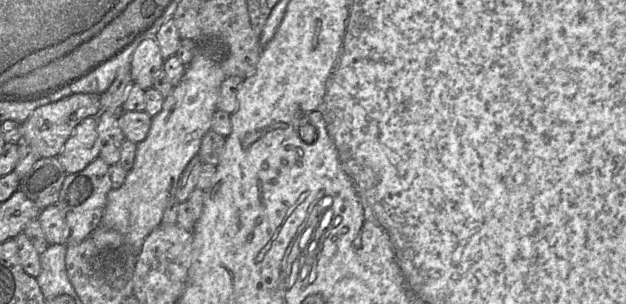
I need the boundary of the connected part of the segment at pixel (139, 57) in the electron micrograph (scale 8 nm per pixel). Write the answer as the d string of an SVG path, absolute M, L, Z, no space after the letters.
M154 38L144 40L135 50L130 62L133 84L139 85L145 91L152 88L164 61L157 40Z

